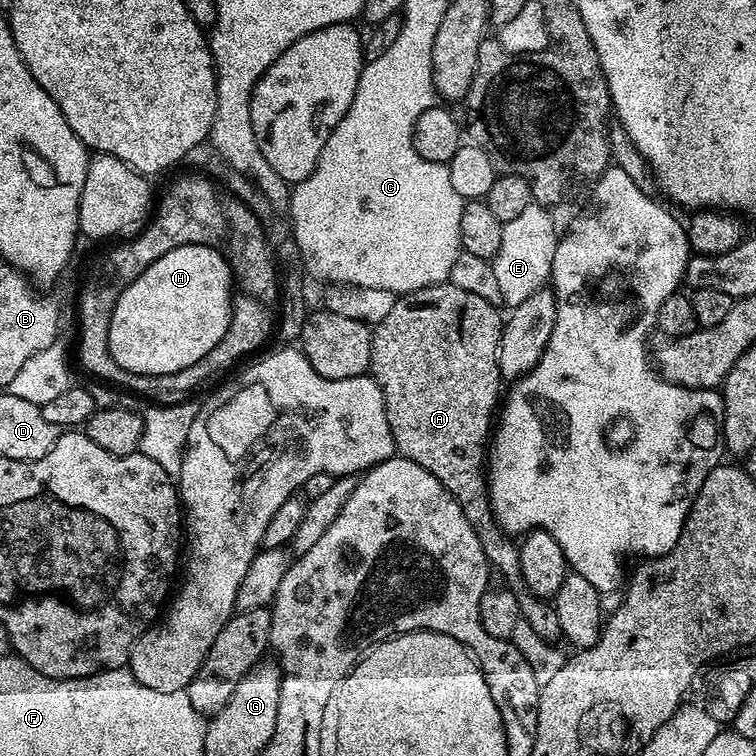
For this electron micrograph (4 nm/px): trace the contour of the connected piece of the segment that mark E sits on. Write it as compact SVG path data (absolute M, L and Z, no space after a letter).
M534 202L516 218L503 224L502 243L498 254L490 262L490 268L494 284L507 305L505 307L513 308L526 302L534 293L541 291L551 277L560 234L556 232L556 224L549 212L547 207Z

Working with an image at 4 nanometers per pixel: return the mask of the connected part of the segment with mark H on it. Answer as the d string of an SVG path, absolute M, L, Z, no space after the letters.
M211 243L180 245L176 249L170 250L169 253L163 254L153 265L147 266L142 274L139 274L133 280L127 281L119 289L116 305L112 311L110 318L110 330L108 331L108 345L110 346L110 354L114 358L114 362L118 362L118 366L122 366L122 370L130 370L134 374L174 374L178 370L186 370L186 366L194 366L194 362L210 353L214 346L222 341L222 336L226 334L228 323L231 321L232 305L234 299L234 268L230 263L229 257L218 250L219 247L213 246Z

